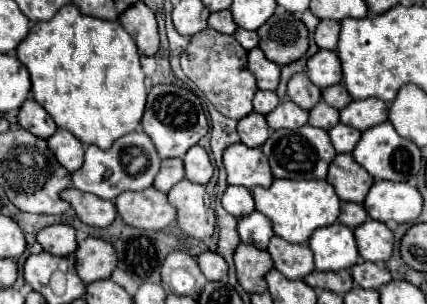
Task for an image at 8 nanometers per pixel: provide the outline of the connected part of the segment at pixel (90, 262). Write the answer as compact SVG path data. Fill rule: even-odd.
M86 238L78 244L76 272L84 280L84 284L110 278L116 262L118 258L114 248L100 238Z

